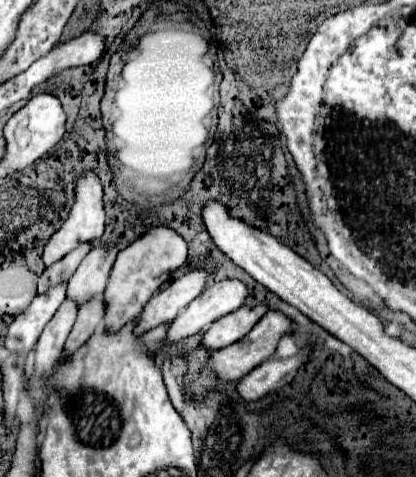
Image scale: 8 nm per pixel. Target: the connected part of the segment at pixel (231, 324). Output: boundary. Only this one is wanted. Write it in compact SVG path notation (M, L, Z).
M244 305L214 321L210 329L204 333L202 343L208 345L210 349L222 349L226 345L232 345L234 341L240 341L244 335L248 335L266 311L268 305L256 305L256 307Z

